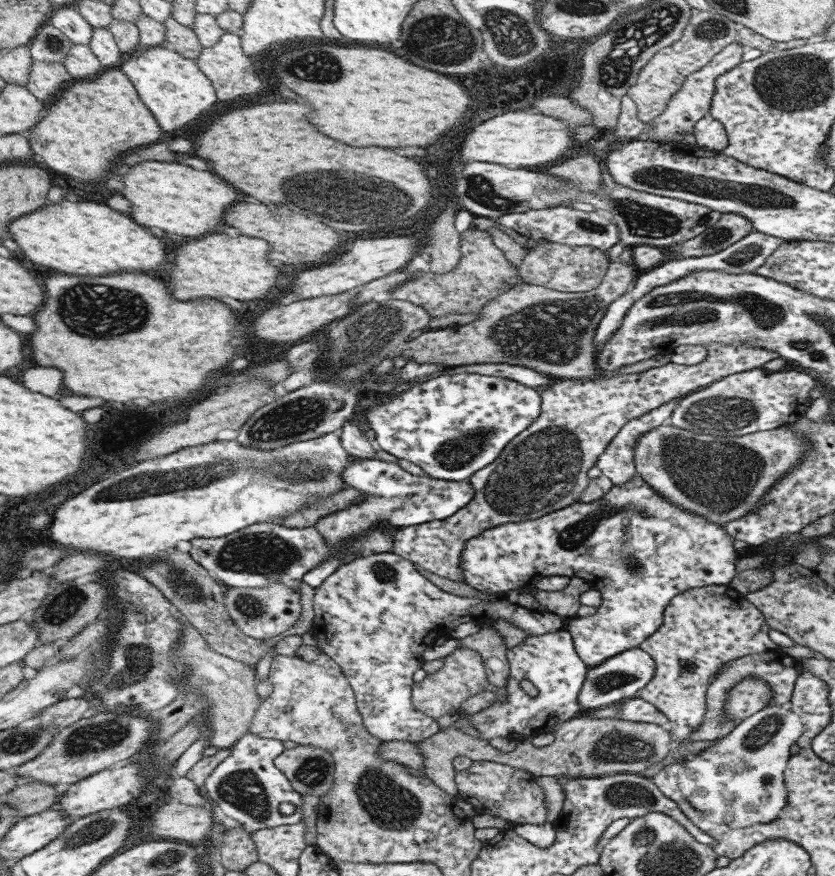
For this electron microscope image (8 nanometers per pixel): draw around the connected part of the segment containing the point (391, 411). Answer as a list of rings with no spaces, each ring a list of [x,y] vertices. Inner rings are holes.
[[[480,374],[433,376],[393,398],[387,395],[379,397],[367,400],[369,410],[366,416],[375,432],[375,445],[398,459],[414,462],[431,478],[452,483],[467,481],[474,472],[489,467],[506,445],[540,416],[542,410],[540,390],[514,380]]]

